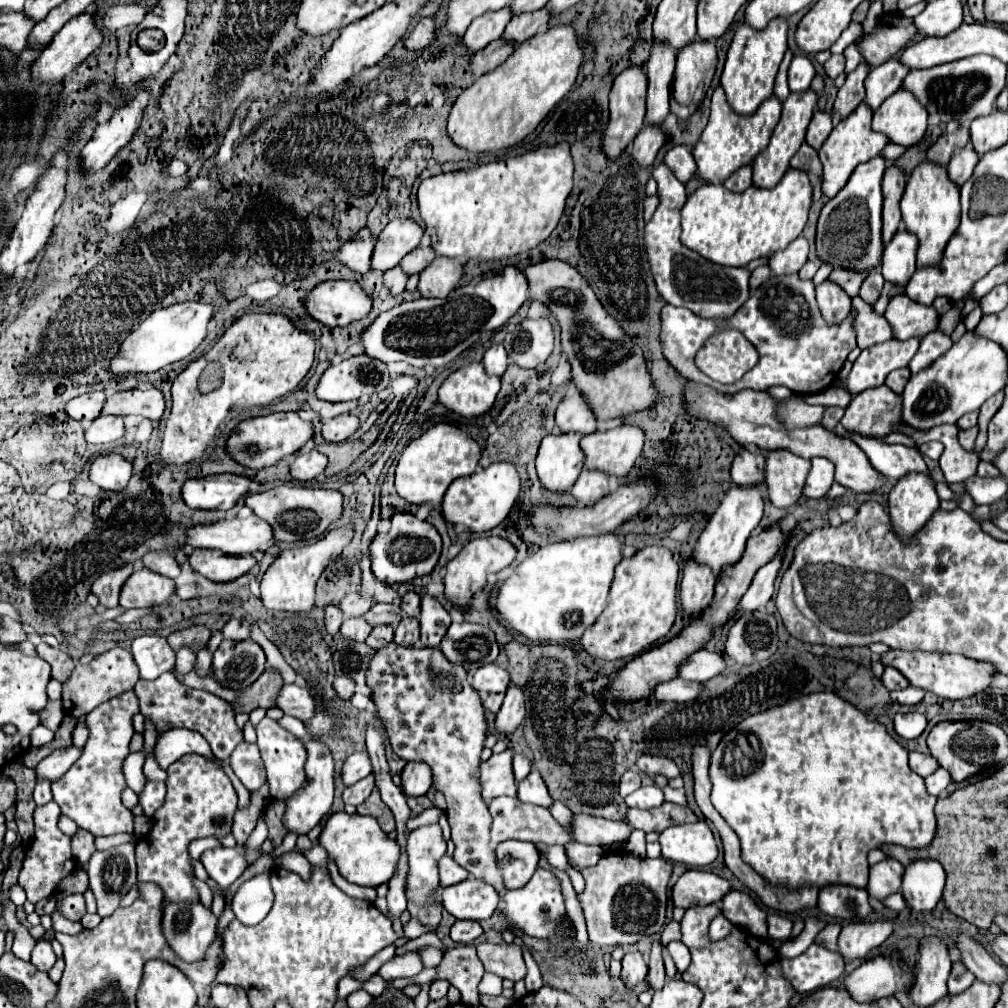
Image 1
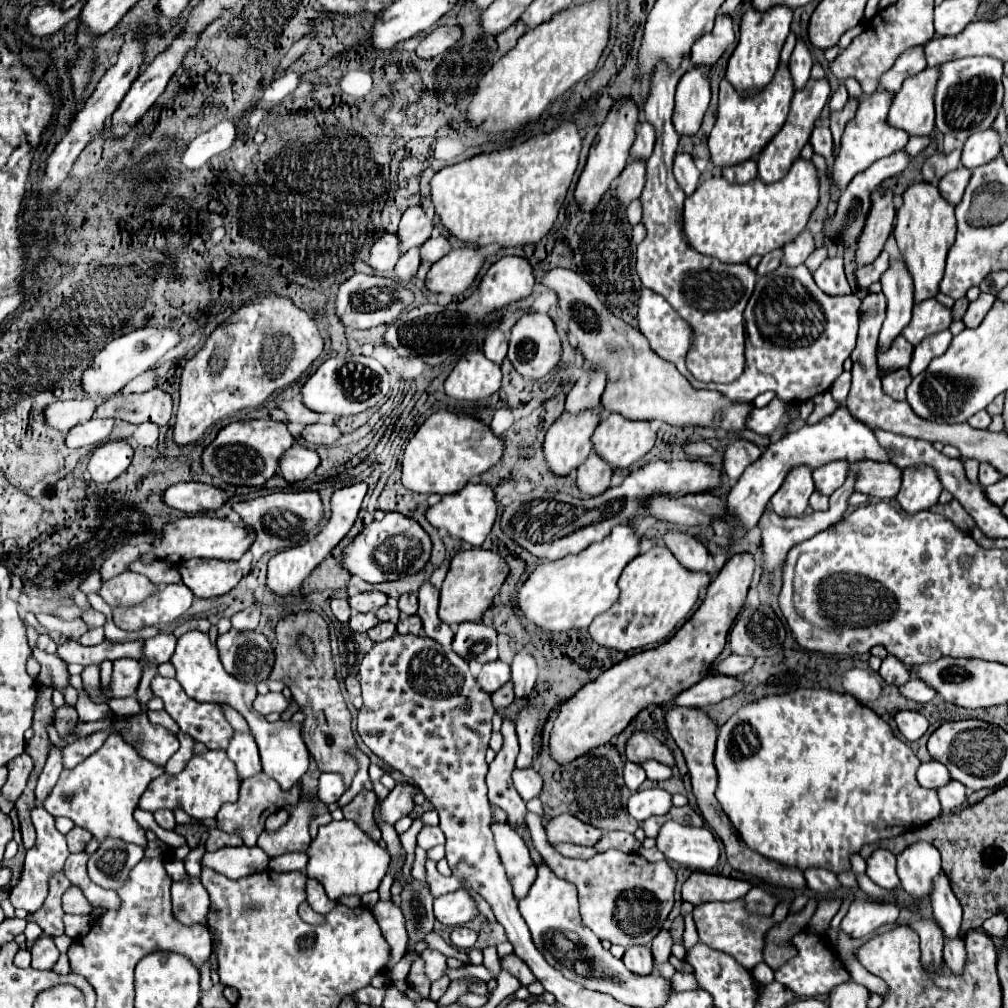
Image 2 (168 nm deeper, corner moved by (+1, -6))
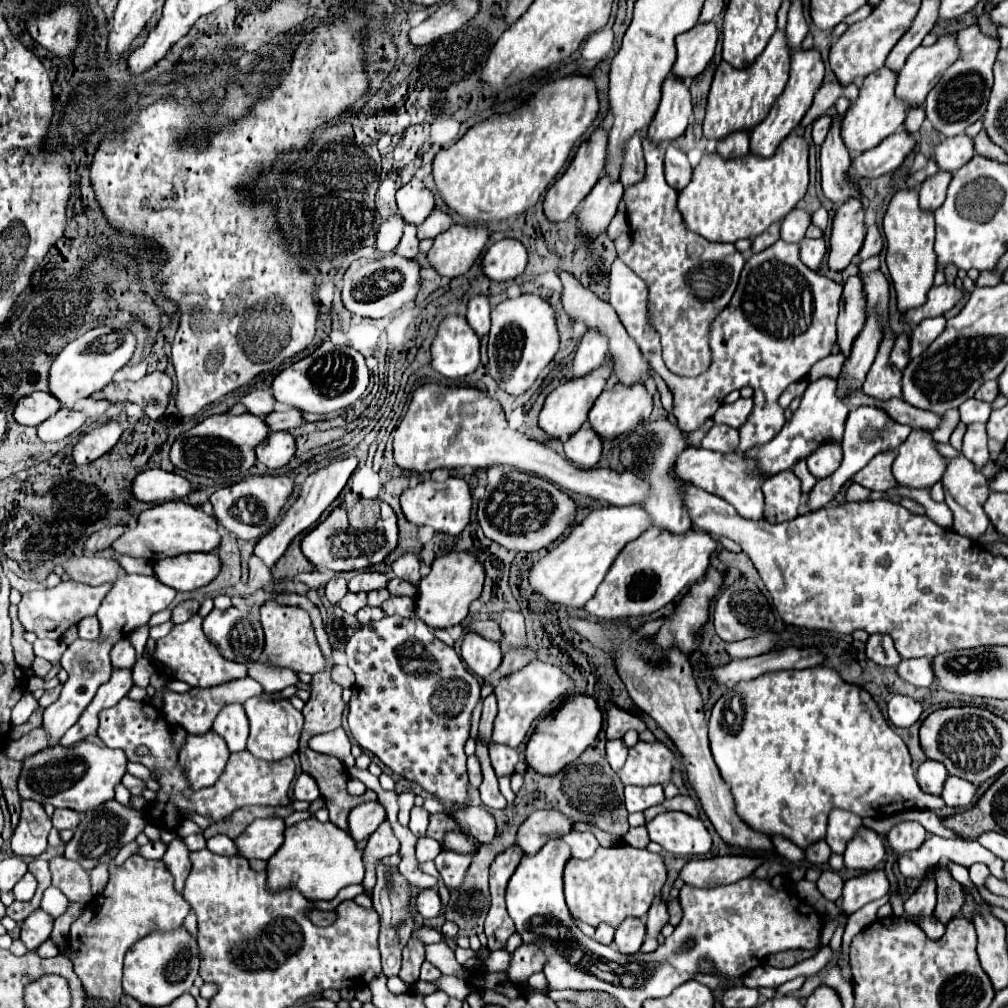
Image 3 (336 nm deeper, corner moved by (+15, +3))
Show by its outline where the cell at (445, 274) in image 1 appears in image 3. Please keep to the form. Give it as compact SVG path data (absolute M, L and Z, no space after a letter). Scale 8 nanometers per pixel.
M455 224L433 240L431 250L427 252L427 262L445 278L461 276L473 266L487 244L487 238L489 234L485 226Z

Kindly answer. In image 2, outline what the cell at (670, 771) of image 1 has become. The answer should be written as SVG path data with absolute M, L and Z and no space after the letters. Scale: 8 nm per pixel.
M635 731L625 747L625 755L629 761L635 763L643 763L645 759L657 759L663 765L673 765L673 755L671 751L651 733L645 731Z

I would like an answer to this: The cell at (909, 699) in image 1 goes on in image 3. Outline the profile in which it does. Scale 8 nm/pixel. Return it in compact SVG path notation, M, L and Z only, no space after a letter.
M915 658L915 660L901 660L897 666L897 674L903 682L913 684L915 688L927 688L935 680L929 658Z

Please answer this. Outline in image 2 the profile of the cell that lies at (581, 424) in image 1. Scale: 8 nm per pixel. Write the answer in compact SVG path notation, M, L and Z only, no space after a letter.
M585 367L583 375L579 377L579 381L573 385L573 389L567 395L565 409L569 413L579 413L579 411L597 407L601 403L603 389L605 389L605 373L601 369L591 371L589 367Z

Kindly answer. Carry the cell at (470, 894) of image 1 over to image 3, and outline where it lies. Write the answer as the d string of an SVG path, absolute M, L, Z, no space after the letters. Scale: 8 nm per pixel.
M435 888L431 890L421 890L417 894L417 912L423 916L423 918L435 918L439 912L441 912L441 898L439 898L439 892Z

